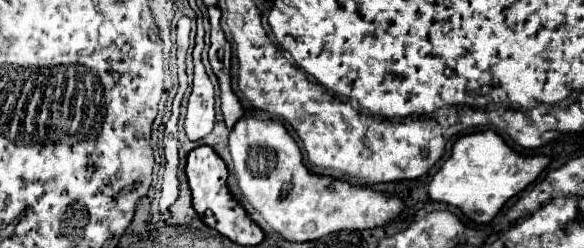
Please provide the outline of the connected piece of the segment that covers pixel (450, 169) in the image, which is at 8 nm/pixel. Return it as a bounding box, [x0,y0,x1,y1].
[430,130,548,224]

